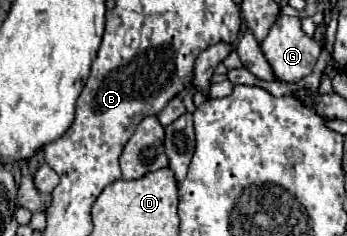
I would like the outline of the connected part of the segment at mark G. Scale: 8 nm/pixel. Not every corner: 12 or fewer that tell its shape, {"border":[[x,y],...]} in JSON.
{"border":[[278,16],[262,52],[280,82],[308,76],[322,46]]}

